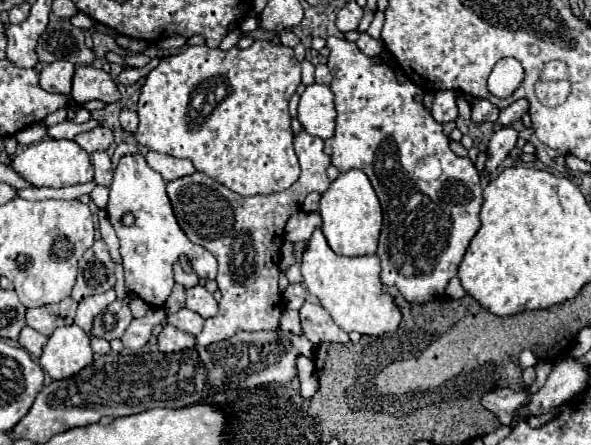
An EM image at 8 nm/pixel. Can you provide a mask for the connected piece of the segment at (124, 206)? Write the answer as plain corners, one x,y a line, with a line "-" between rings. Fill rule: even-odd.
126,154
120,158
118,168
114,172
114,180
110,186
110,200
106,206
108,218
120,238
120,254
126,274
126,288
138,294
150,306
164,306
172,286
172,264
178,256
188,256
194,272
200,278
214,278
216,276
216,258
202,246
192,244
184,232
180,230
168,194
164,178
154,172
142,154
-
124,214
132,214
136,222
132,226
124,226

